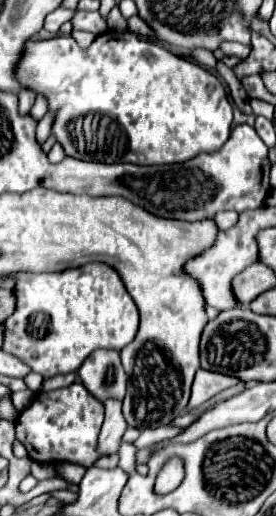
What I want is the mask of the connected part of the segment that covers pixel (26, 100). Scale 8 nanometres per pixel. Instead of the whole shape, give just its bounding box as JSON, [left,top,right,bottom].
[19,88,35,116]

